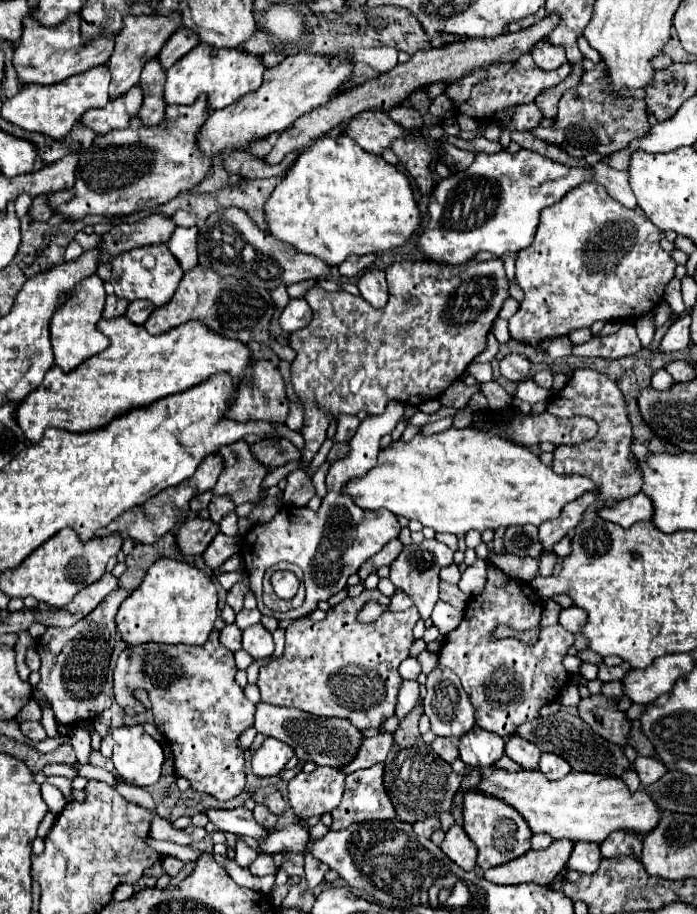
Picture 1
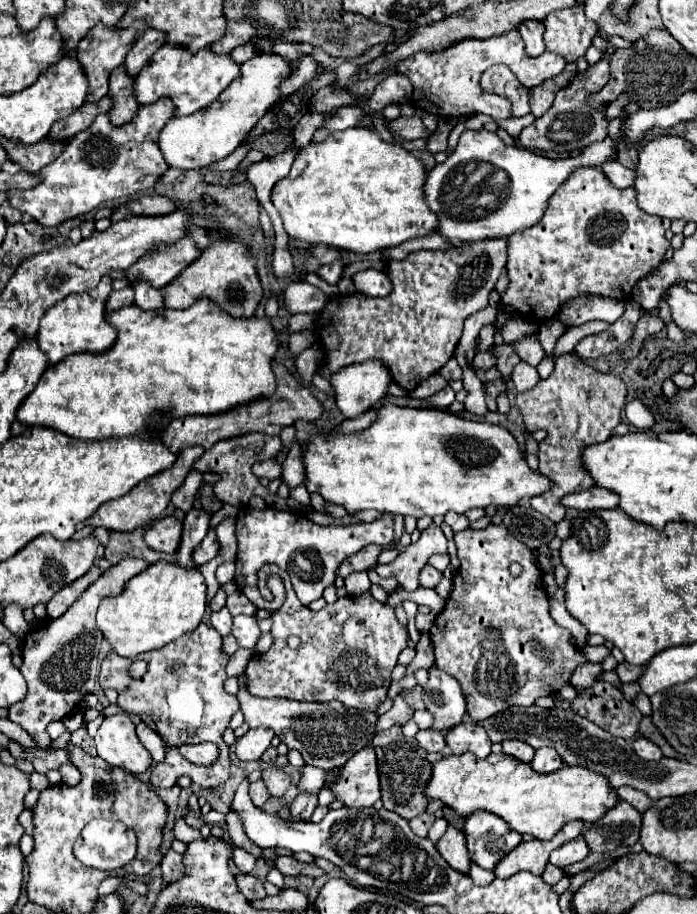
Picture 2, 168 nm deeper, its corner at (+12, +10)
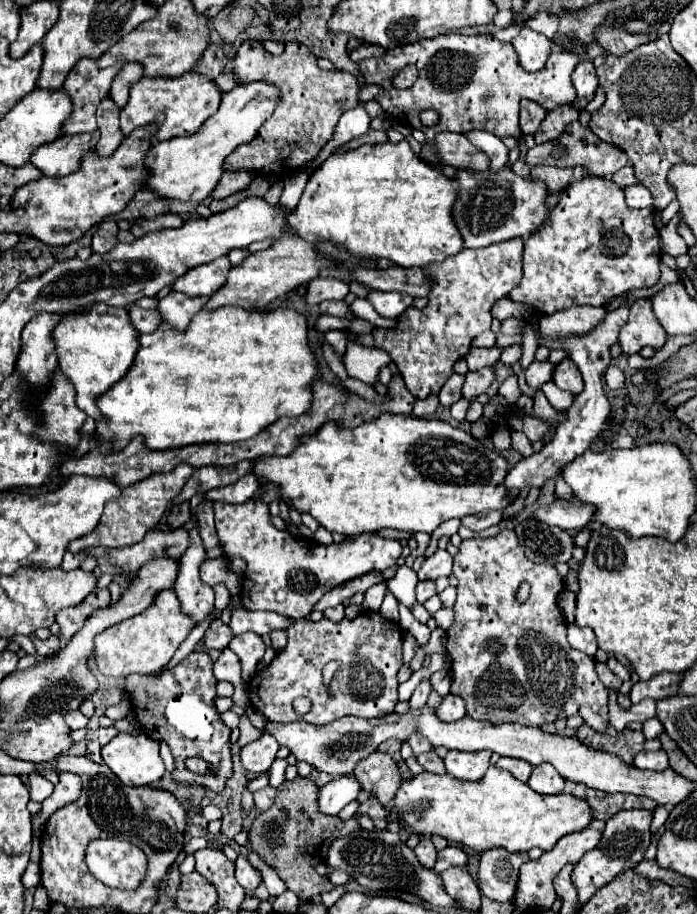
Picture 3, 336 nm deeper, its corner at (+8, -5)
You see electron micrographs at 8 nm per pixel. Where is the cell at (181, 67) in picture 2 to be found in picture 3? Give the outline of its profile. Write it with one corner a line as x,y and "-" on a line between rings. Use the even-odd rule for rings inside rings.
186,73
182,77
142,77
134,87
130,89
130,99
126,107
120,113
120,127
124,135
130,135
136,127
142,127
146,123
158,121
156,139
172,139
172,137
186,137
200,129
200,125
212,117
220,107
222,91
218,85
200,73

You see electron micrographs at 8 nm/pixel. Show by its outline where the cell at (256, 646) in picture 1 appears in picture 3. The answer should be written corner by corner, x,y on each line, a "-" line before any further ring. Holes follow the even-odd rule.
252,632
242,633
242,635
236,635
228,647
240,657
242,679
248,683
254,677
256,663
262,659
266,649
262,637

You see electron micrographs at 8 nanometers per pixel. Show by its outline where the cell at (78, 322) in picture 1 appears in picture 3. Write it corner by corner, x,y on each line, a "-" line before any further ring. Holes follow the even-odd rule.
94,303
84,311
70,313
54,327
52,341
56,345
54,351
60,371
76,389
76,405
88,417
100,419
100,411
94,399
126,375
138,351
138,333
134,333
134,327
130,327
128,309

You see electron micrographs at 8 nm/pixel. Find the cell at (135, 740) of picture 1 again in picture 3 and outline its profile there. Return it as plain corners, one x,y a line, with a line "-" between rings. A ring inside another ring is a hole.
118,733
106,747
102,747
102,759
124,785
150,785
164,775
158,745
158,741
144,733

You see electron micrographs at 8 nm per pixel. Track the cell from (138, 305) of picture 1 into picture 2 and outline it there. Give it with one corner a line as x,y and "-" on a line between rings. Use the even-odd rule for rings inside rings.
146,280
136,282
134,284
134,292
136,292
136,298
134,298
136,306
140,306
144,310
162,310
164,308
162,290
146,284

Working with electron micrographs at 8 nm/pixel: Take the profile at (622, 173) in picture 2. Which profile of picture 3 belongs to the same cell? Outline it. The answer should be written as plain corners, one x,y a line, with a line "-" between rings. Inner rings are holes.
644,185
624,187
624,195
630,207
652,207
652,195

